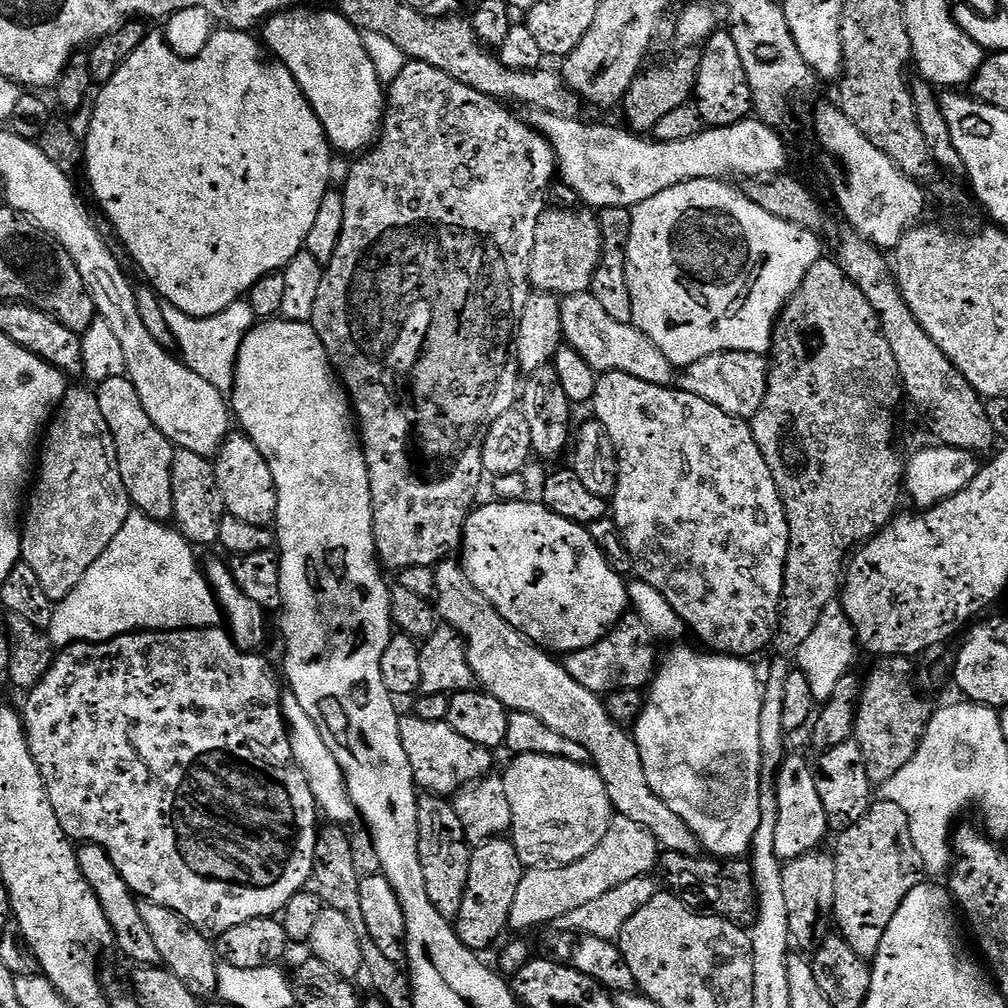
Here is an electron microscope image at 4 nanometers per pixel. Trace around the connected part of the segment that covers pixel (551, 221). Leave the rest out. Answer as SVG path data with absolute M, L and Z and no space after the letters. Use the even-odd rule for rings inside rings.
M549 207L538 218L538 226L534 230L534 254L530 262L528 279L531 287L538 292L550 292L553 296L566 297L591 289L594 270L600 261L604 249L604 232L601 228L600 217L595 211L580 210L575 212L572 208Z

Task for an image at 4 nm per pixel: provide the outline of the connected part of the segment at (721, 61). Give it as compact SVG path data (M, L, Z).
M718 30L702 46L700 65L696 75L694 106L705 125L710 128L734 126L753 115L752 91L738 55L738 42L734 42L731 31Z

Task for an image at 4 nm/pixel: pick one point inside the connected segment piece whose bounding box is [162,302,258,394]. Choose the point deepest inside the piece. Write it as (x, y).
(209, 345)

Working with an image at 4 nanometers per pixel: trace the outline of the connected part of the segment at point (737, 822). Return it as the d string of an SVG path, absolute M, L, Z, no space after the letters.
M676 648L668 657L663 657L658 671L652 677L650 687L646 692L644 710L642 718L638 718L634 729L634 739L638 750L642 754L642 766L646 770L646 782L686 826L695 832L700 840L701 847L716 858L724 856L740 856L749 851L752 846L752 839L760 825L760 731L758 730L758 718L762 718L762 702L764 693L762 691L761 677L756 677L756 672L751 668L747 659L738 656L725 656L723 654L713 654L708 650L696 648Z

